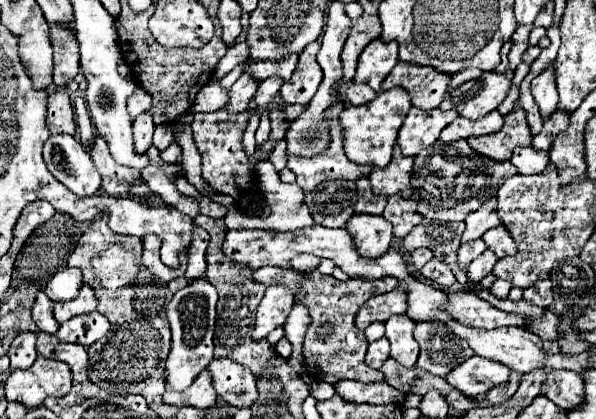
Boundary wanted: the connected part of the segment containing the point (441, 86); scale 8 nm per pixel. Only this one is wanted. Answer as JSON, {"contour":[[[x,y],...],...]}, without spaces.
{"contour":[[[400,61],[390,75],[382,81],[380,91],[388,91],[392,87],[402,87],[408,91],[410,101],[418,109],[436,109],[448,89],[450,77],[444,77],[444,73],[436,73],[436,69],[420,67],[420,65],[408,65]]]}

